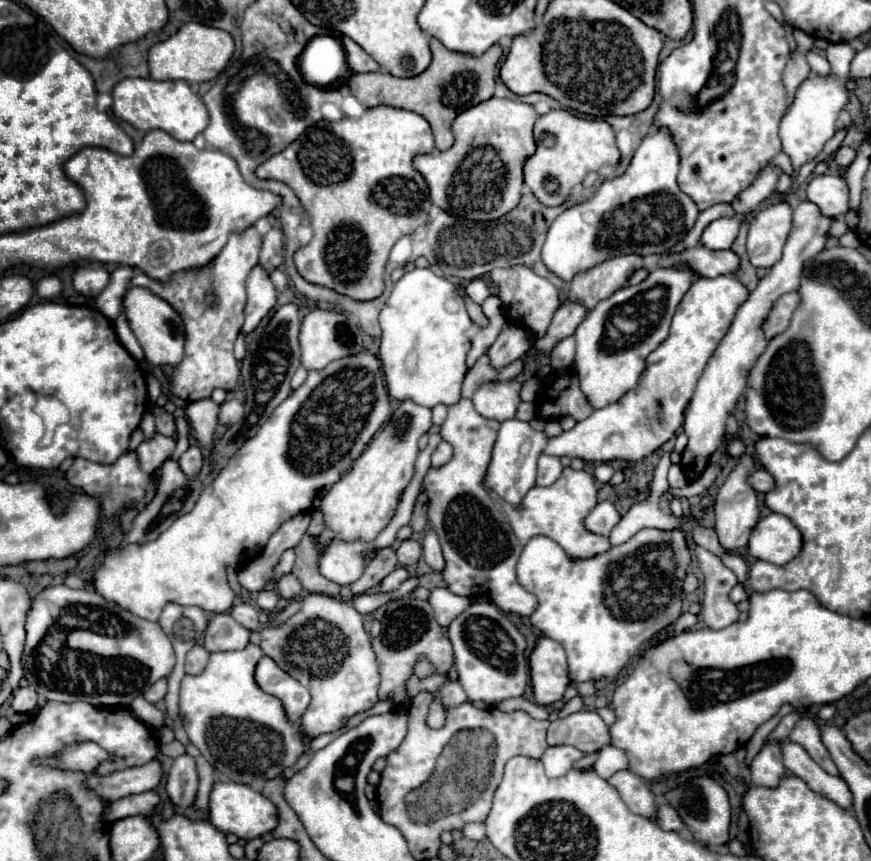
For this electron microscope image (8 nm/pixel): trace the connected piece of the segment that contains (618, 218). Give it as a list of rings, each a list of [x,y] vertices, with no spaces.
[[[667,127],[653,129],[635,151],[625,175],[605,181],[587,203],[561,213],[547,231],[541,251],[543,263],[561,279],[571,281],[575,273],[585,271],[609,257],[639,253],[643,257],[663,253],[695,225],[699,209],[677,185],[679,151]]]

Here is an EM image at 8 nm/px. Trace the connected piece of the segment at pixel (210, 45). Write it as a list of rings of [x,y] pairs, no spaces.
[[[185,23],[173,37],[149,49],[149,71],[155,81],[183,79],[187,83],[205,83],[215,79],[233,55],[233,39],[227,31],[205,27],[199,23]]]

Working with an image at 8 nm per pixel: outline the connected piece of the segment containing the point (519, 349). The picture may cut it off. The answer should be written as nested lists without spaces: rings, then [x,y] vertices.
[[[505,325],[503,331],[499,333],[497,341],[487,351],[487,355],[491,359],[491,365],[495,369],[501,369],[501,367],[513,363],[515,359],[525,357],[529,347],[531,347],[531,337],[523,327]]]

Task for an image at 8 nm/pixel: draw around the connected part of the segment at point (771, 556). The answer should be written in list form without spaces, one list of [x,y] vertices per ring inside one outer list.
[[[779,513],[763,517],[751,533],[749,555],[773,565],[783,565],[795,559],[803,549],[803,539],[799,529]]]

